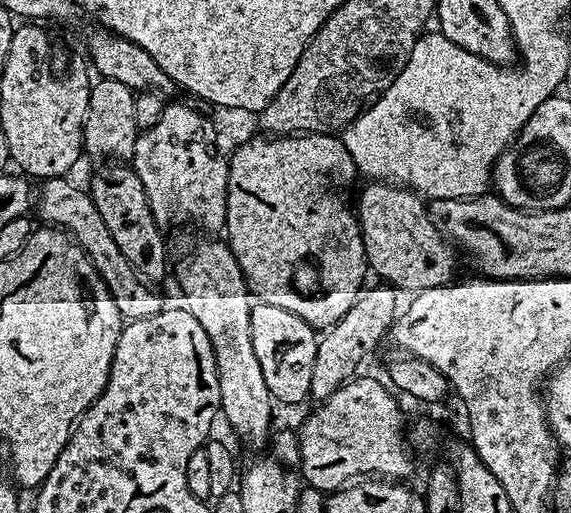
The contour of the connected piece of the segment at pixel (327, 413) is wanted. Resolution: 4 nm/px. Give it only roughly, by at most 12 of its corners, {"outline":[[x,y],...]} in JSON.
{"outline":[[363,375],[296,432],[300,478],[324,493],[413,471],[401,407]]}

